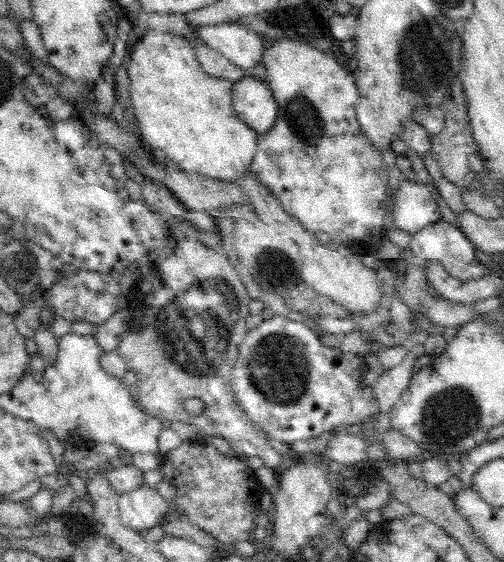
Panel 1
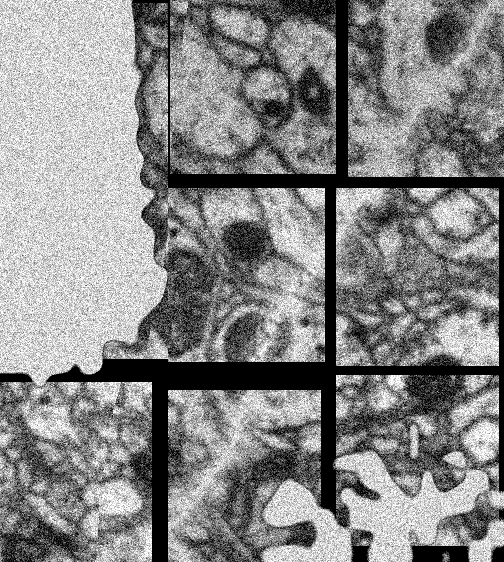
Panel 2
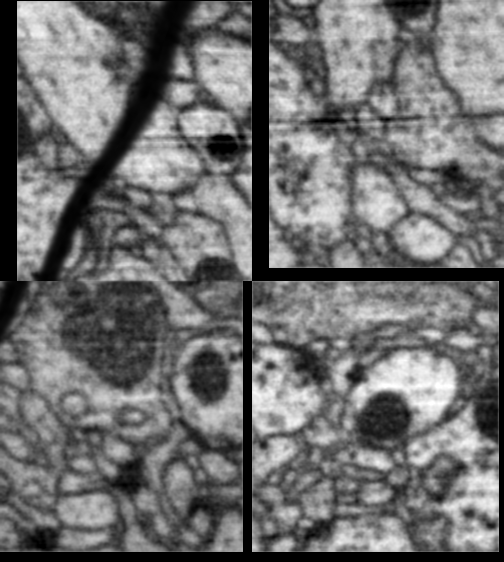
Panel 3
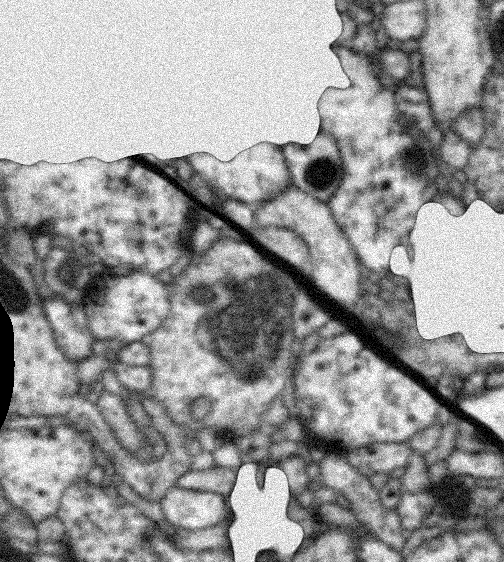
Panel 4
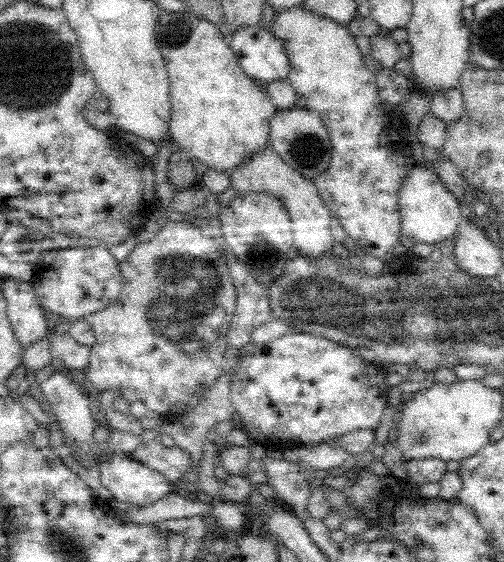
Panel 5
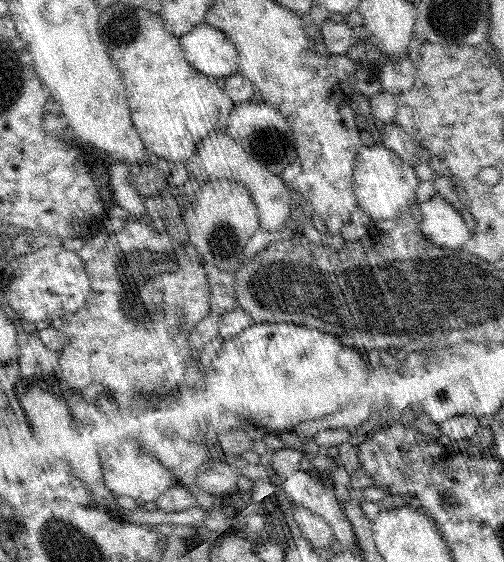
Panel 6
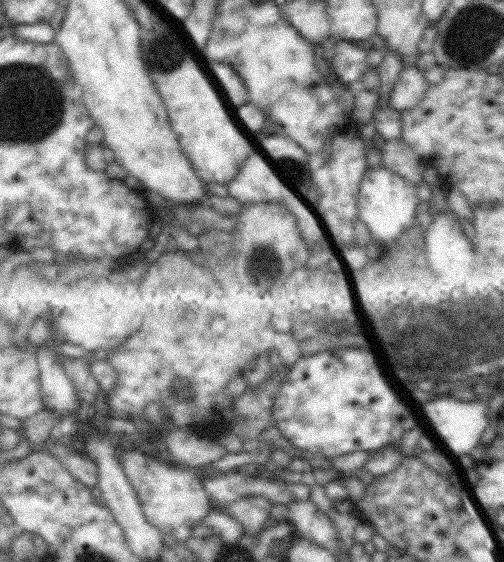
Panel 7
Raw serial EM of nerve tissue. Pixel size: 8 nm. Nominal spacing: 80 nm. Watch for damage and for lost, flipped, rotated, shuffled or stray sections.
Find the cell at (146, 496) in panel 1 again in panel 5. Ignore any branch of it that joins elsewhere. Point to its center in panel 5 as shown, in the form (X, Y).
(129, 482)

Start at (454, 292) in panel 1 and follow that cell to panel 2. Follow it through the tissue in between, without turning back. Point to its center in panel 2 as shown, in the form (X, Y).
(491, 244)

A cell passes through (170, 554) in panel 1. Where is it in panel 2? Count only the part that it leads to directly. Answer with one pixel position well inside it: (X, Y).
(187, 558)

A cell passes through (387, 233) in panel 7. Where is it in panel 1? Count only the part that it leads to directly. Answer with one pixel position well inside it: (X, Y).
(414, 206)

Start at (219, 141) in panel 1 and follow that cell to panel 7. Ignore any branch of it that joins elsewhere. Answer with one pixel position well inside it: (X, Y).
(217, 132)

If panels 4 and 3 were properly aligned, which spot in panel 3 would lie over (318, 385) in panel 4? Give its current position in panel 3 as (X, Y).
(193, 383)

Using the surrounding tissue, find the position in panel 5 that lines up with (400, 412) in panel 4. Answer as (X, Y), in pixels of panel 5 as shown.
(338, 416)

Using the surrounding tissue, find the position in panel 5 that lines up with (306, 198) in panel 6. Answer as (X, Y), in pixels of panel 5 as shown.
(345, 211)

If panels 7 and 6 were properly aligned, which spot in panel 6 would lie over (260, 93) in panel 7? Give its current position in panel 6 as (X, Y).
(253, 64)

